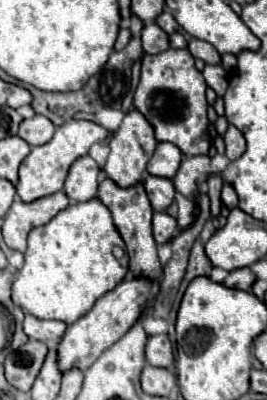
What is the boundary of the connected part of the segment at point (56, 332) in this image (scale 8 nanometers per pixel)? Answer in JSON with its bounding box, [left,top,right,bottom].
[23,315,67,341]

